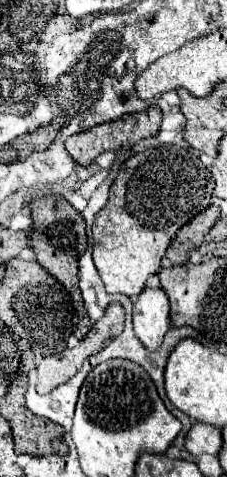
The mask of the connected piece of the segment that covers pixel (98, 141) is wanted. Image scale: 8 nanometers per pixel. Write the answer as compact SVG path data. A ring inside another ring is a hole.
M151 106L143 112L135 112L135 114L127 114L115 122L107 122L107 124L99 124L99 126L93 126L91 130L85 130L85 132L79 132L71 138L67 138L65 146L67 146L67 152L71 154L71 158L81 164L81 166L89 166L91 162L95 162L95 158L101 154L101 152L107 152L107 150L131 150L141 138L147 138L147 136L155 136L159 132L159 126L161 126L161 108L159 106Z

